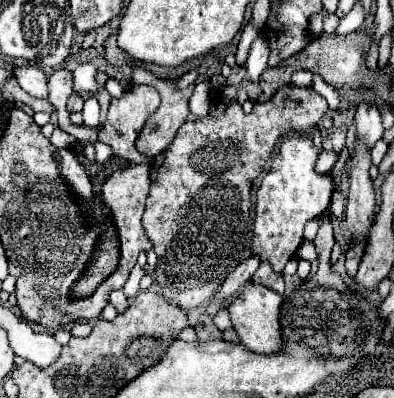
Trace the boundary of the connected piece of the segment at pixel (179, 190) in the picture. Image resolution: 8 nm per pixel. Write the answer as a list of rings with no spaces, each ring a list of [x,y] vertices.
[[[281,87],[267,103],[257,103],[251,115],[245,115],[241,105],[233,101],[219,117],[205,117],[189,121],[177,131],[169,149],[151,163],[151,191],[147,197],[147,209],[143,215],[143,227],[153,241],[153,249],[159,257],[155,267],[155,279],[161,287],[161,295],[189,311],[201,307],[223,285],[227,275],[235,271],[241,259],[251,255],[251,187],[261,175],[267,159],[271,159],[277,143],[285,135],[309,133],[329,111],[327,101],[311,87]]]

